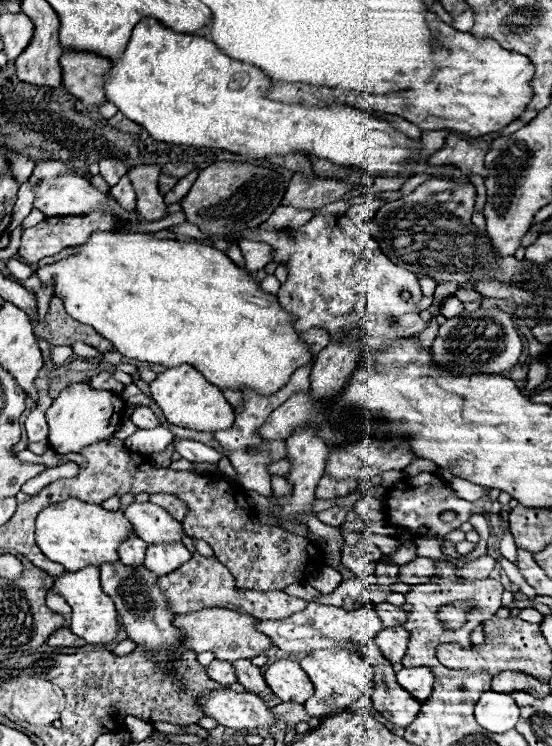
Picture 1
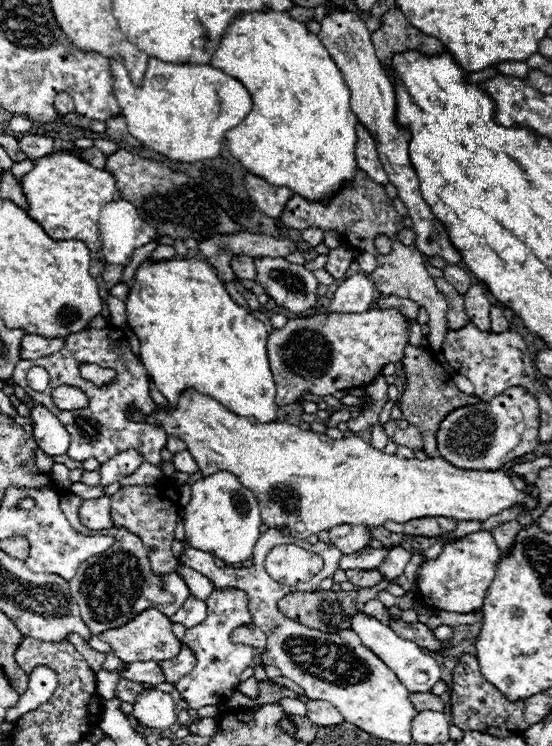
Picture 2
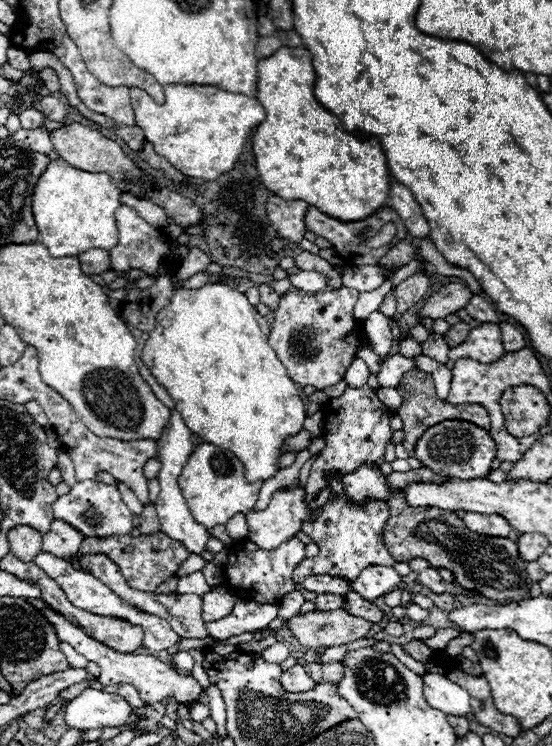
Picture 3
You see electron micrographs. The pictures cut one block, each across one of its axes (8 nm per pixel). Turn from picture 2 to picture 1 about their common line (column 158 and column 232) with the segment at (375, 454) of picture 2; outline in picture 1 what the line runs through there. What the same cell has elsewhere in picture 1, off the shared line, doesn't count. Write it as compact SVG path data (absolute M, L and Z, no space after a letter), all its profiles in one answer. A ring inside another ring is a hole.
M190 364L168 368L162 374L158 374L156 380L150 384L150 392L158 408L164 412L166 420L180 428L198 430L198 432L216 432L216 430L228 430L234 424L234 410L224 398L222 390L210 384Z

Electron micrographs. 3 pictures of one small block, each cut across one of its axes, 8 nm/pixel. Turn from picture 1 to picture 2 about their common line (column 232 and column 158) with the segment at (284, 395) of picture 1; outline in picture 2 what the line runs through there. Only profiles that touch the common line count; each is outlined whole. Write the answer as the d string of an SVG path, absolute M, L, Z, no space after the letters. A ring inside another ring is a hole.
M106 326L104 330L88 328L88 330L82 330L78 334L70 334L70 336L66 336L64 348L58 350L56 354L44 356L40 360L20 360L14 368L12 378L18 386L28 390L34 400L40 400L40 404L44 404L50 412L56 412L56 416L60 418L60 422L64 424L64 428L68 430L68 434L72 438L70 448L66 452L72 460L84 462L88 458L96 458L98 462L106 462L112 456L132 448L132 450L138 450L142 454L144 462L150 462L154 466L162 464L160 452L166 446L166 438L168 438L164 428L158 424L148 424L146 420L134 422L126 416L126 408L134 406L146 418L148 414L152 414L156 410L156 404L150 398L150 376L148 376L142 360L132 352L130 342L120 328L116 328L116 326ZM80 362L94 362L94 364L100 364L102 368L114 368L118 372L118 376L112 384L96 388L92 382L86 382L84 378L80 378L80 372L78 372ZM34 366L46 368L46 372L50 376L50 384L44 392L32 390L26 382L26 374ZM58 386L80 388L88 396L88 406L80 408L78 412L76 410L68 412L68 410L56 408L56 404L52 402L52 390Z

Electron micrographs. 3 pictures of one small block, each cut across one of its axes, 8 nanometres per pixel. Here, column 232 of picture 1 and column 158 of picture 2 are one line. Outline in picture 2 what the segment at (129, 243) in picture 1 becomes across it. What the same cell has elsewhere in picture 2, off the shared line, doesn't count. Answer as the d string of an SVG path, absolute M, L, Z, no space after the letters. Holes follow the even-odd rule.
M168 260L168 262L142 262L134 274L134 286L126 300L128 324L140 340L140 358L156 388L166 396L170 406L178 404L178 396L192 388L208 394L238 416L254 416L260 422L276 420L276 382L270 372L266 340L266 326L246 308L238 306L224 284L218 280L212 266L202 260Z

